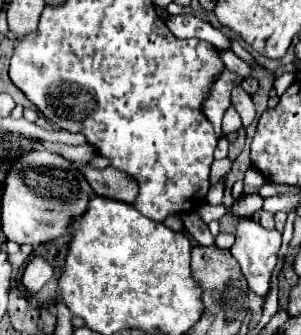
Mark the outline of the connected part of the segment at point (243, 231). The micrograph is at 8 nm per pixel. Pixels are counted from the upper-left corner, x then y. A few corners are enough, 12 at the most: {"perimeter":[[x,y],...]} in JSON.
{"perimeter":[[247,218],[231,254],[249,288],[265,296],[283,234]]}

